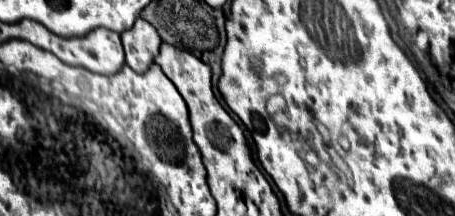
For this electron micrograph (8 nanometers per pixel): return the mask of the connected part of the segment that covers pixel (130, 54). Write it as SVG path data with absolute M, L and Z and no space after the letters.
M137 18L133 28L121 34L121 42L125 48L125 64L135 72L145 72L149 64L153 64L153 58L159 54L161 46L159 34L143 18Z

